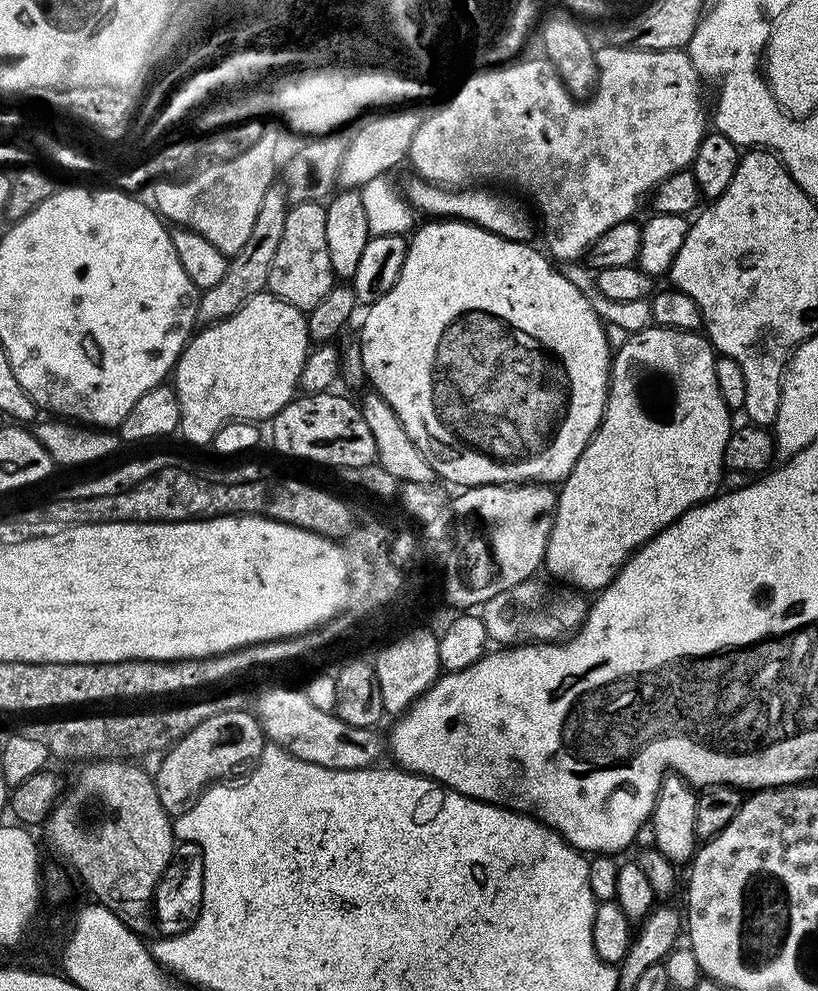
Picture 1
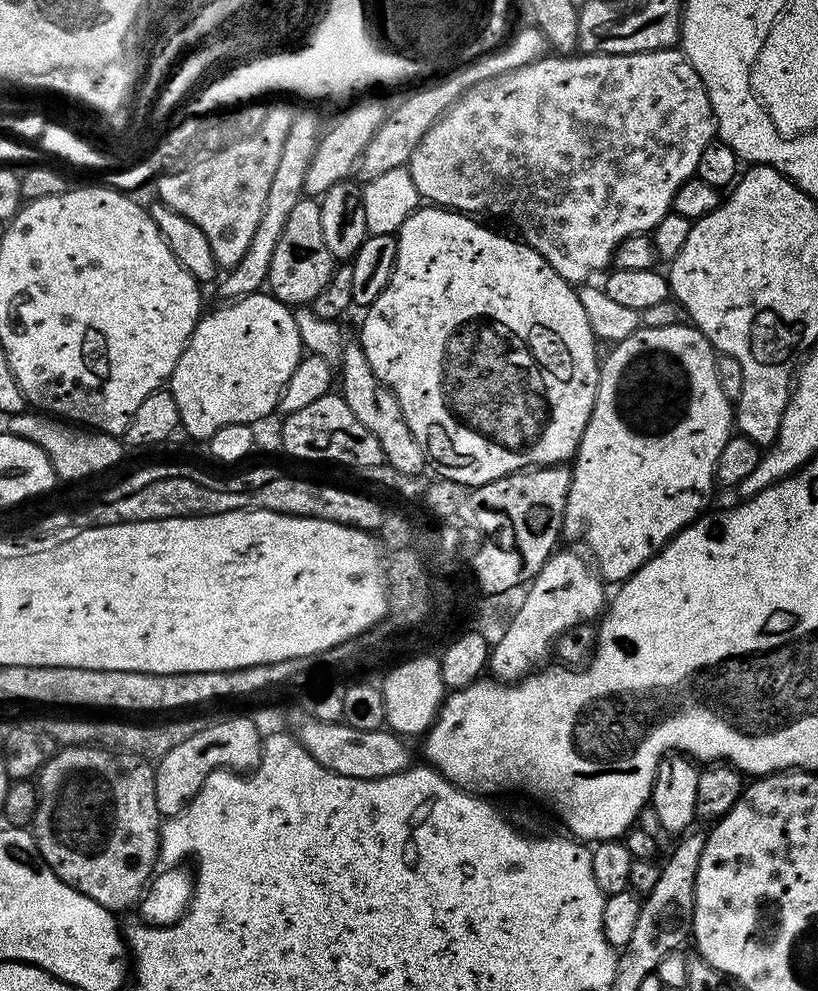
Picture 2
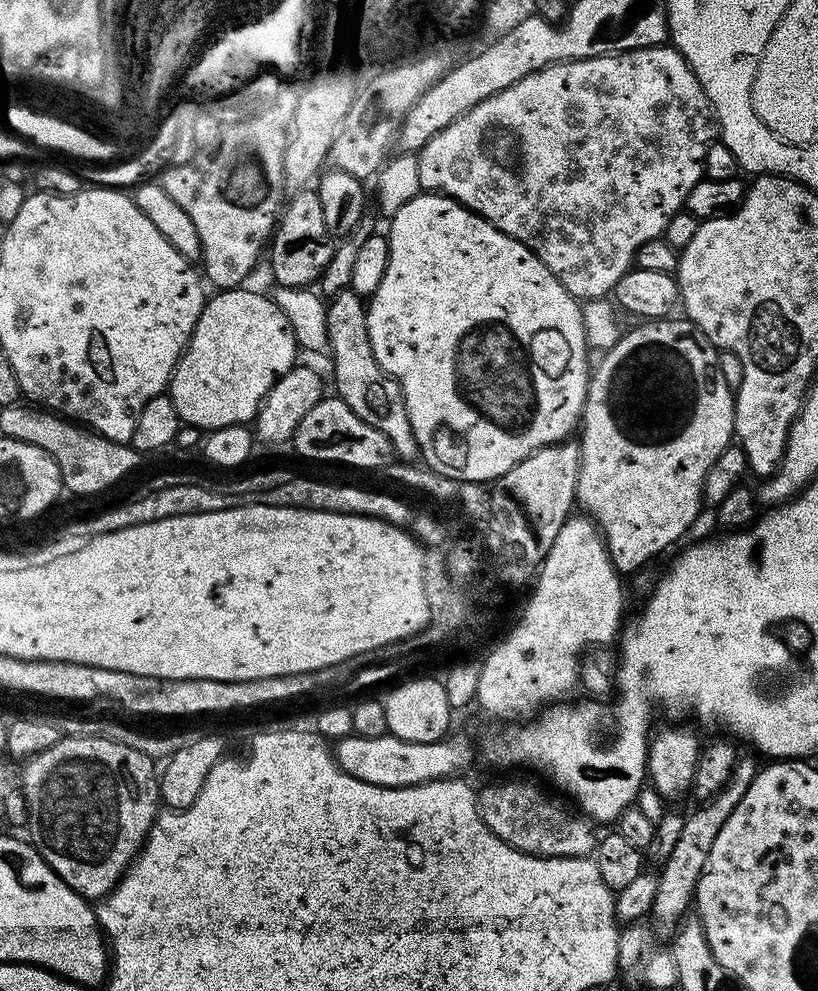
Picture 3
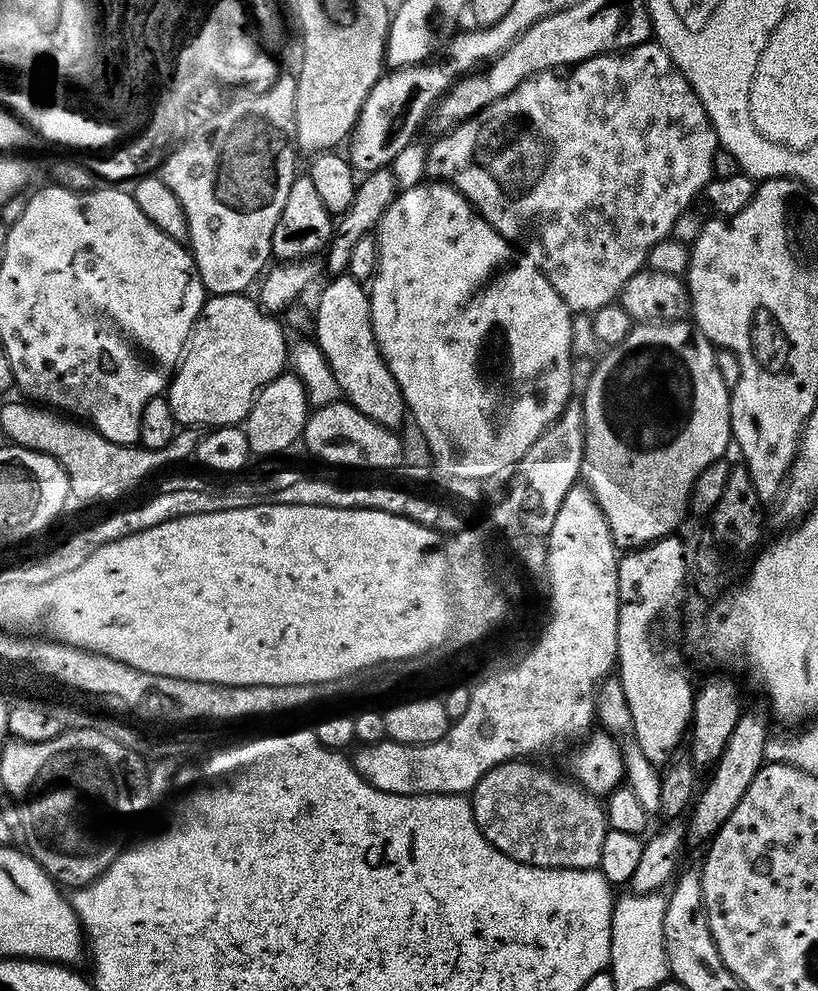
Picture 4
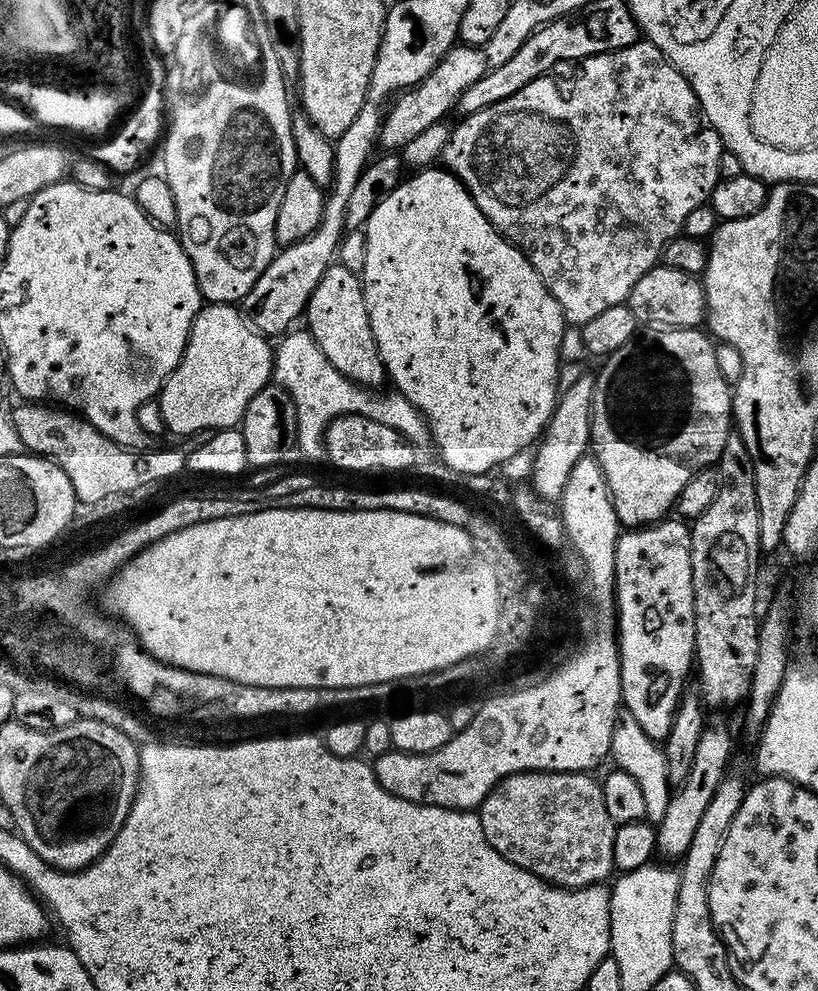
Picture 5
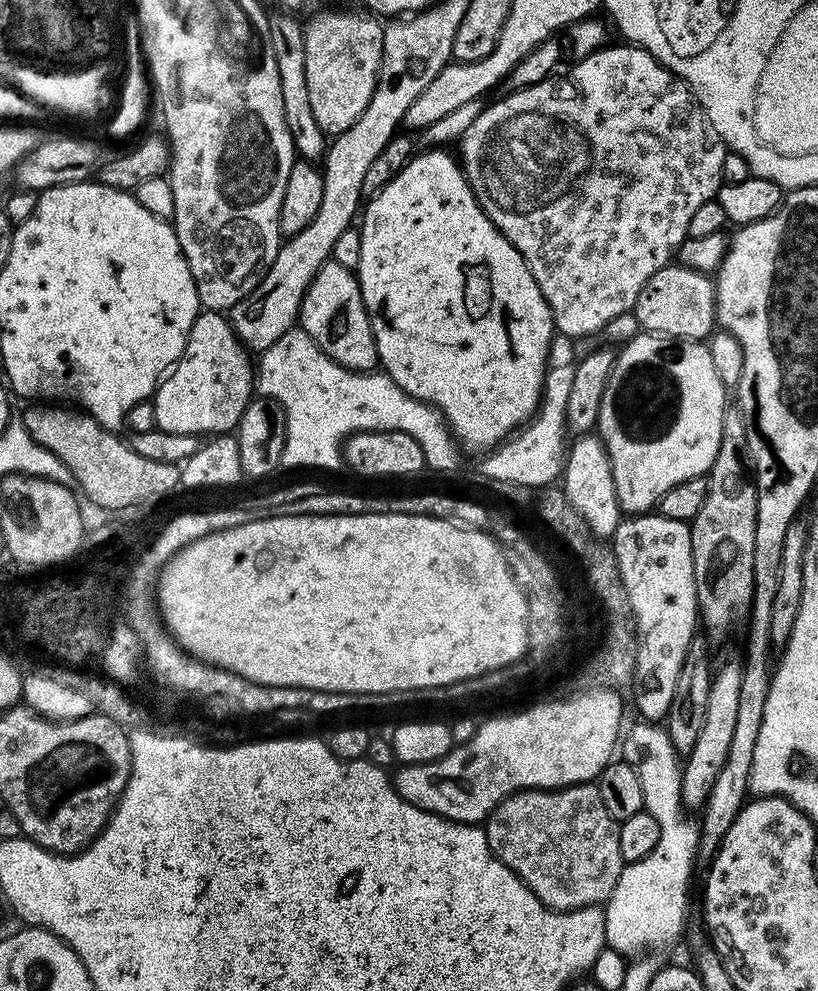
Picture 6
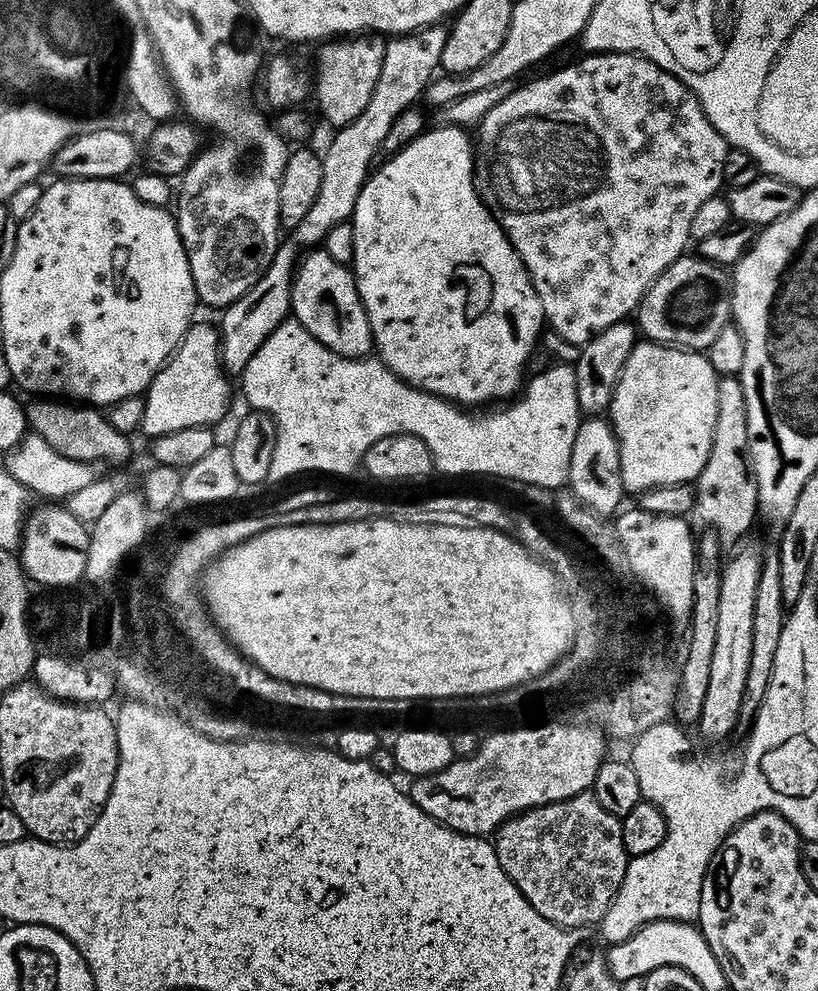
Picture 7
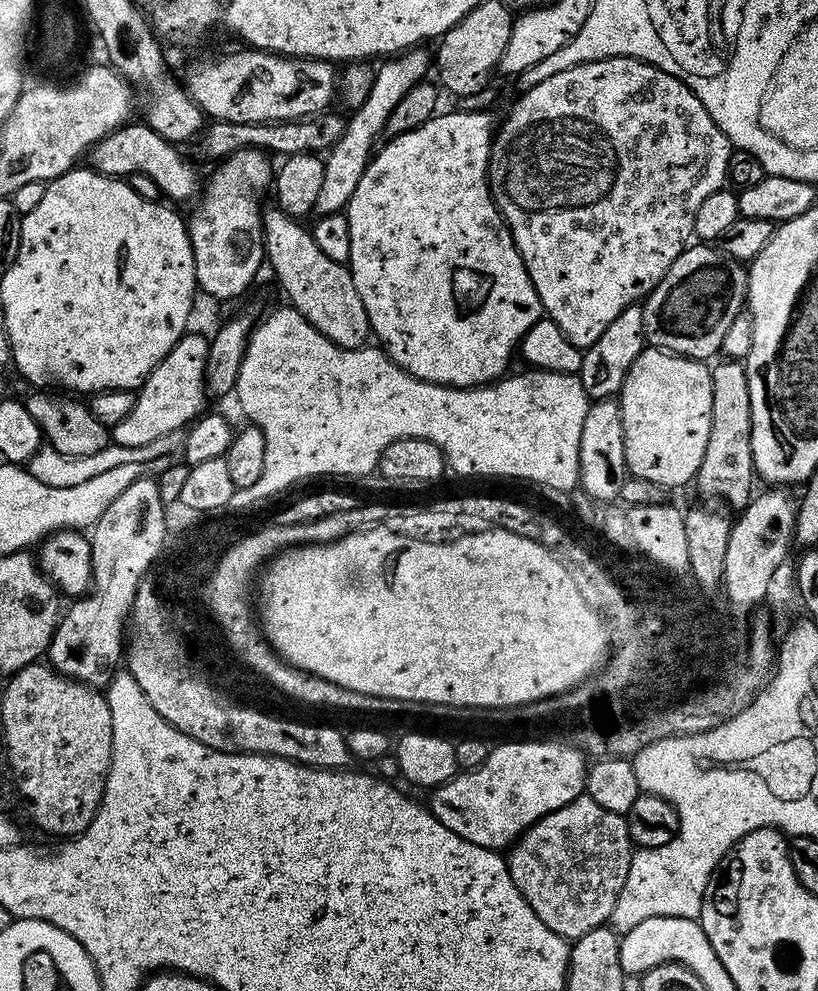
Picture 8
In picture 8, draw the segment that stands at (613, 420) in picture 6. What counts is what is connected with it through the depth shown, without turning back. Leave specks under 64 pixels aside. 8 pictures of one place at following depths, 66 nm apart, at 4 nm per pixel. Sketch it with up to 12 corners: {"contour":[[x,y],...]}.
{"contour":[[645,347],[618,393],[631,475],[695,481],[707,363]]}

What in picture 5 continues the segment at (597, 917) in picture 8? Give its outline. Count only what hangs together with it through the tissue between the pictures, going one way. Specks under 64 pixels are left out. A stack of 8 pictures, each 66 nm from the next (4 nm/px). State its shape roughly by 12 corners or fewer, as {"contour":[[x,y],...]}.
{"contour":[[515,772],[478,809],[514,866],[588,888],[616,824],[588,772]]}

